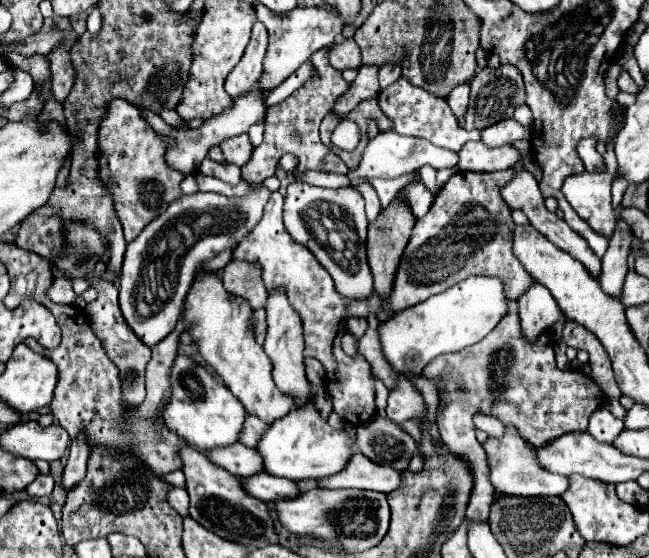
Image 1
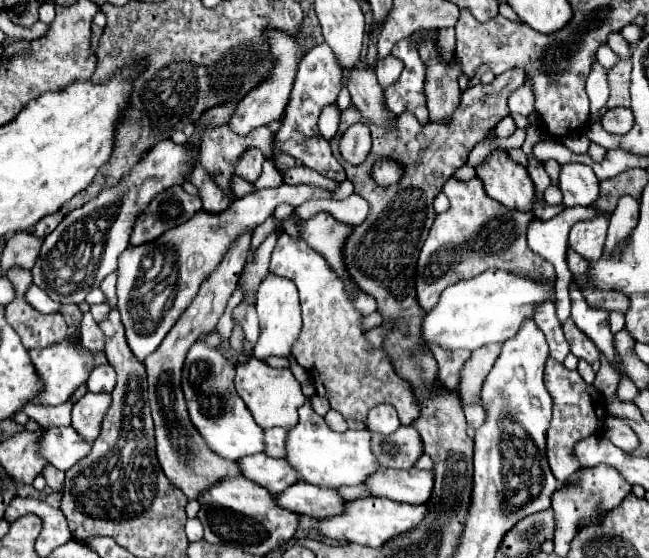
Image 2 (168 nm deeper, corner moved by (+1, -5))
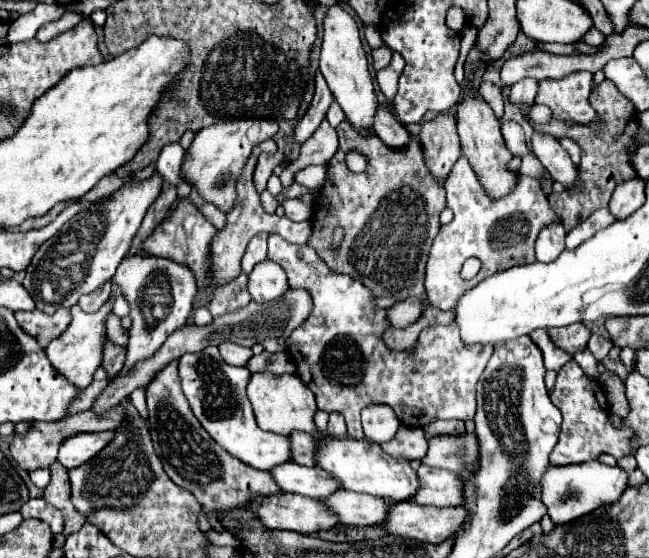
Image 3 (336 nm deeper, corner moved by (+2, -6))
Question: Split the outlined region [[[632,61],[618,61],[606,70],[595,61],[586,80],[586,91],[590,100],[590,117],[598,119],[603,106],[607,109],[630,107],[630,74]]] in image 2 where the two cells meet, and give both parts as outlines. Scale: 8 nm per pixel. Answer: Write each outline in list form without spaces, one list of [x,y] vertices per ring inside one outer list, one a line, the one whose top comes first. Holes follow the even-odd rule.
[[[595,61],[591,66],[591,73],[586,80],[586,91],[590,100],[590,117],[598,119],[603,106],[606,106],[610,95],[607,79],[608,70]]]
[[[618,61],[609,69],[607,74],[610,95],[606,104],[607,109],[630,107],[630,74],[632,61]]]

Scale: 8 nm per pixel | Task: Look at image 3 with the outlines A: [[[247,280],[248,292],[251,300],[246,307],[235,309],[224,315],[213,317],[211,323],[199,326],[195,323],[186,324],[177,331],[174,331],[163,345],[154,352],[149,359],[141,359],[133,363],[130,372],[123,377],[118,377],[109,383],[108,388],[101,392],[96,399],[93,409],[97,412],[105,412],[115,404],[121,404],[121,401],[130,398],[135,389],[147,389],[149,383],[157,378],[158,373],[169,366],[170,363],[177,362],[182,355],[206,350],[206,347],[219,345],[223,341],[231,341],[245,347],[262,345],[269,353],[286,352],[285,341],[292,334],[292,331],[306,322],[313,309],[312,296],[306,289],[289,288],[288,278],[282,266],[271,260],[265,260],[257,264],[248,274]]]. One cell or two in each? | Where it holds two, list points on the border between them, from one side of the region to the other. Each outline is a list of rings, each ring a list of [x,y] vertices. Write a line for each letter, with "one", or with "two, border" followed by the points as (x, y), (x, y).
A: two, border (289, 288), (280, 298), (269, 302), (251, 300)

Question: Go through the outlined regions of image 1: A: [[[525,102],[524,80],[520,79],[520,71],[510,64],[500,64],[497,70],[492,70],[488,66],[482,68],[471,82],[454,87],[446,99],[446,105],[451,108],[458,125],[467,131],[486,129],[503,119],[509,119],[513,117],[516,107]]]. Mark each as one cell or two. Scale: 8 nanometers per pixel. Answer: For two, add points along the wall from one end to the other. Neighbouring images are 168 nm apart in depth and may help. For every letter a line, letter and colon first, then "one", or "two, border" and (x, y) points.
A: two, border (469, 82), (467, 108), (465, 114), (457, 121)

